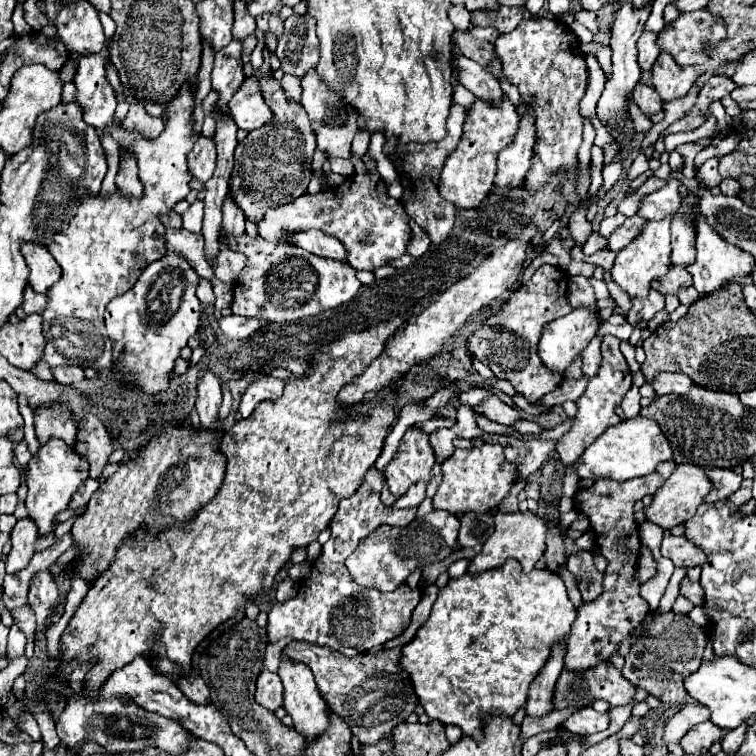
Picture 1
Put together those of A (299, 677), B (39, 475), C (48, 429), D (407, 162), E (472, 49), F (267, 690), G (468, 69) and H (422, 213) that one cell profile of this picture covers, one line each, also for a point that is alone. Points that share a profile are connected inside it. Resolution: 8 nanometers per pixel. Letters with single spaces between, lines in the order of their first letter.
A
B
C
D H
E
F
G

